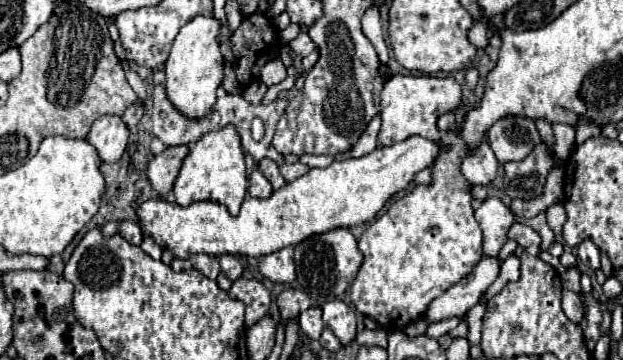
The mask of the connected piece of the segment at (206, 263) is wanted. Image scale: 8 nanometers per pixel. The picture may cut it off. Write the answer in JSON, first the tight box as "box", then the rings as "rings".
{"box":[171,255,221,279],"rings":[[[191,255],[189,259],[173,259],[171,267],[175,271],[187,271],[187,269],[197,269],[199,273],[203,273],[209,279],[217,279],[217,275],[221,273],[219,261],[213,255]]]}

